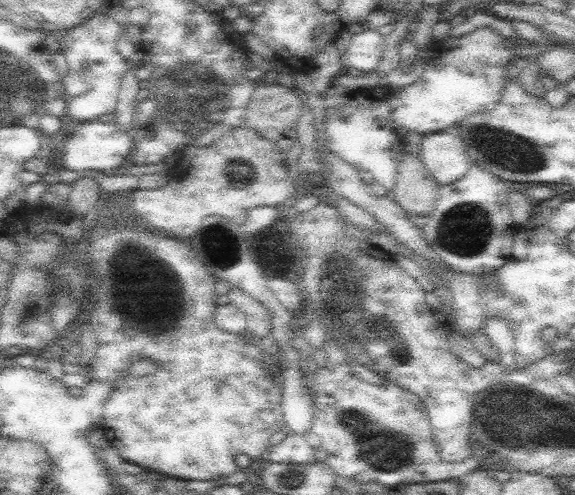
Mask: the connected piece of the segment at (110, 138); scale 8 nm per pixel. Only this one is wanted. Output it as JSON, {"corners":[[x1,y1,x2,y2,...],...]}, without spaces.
{"corners":[[97,120,83,123,81,128,75,128,70,135,65,135,62,141,65,169,81,172,89,169,101,172,115,169,126,161,128,155,133,154,135,148,132,132,127,133,113,123,101,123]]}

